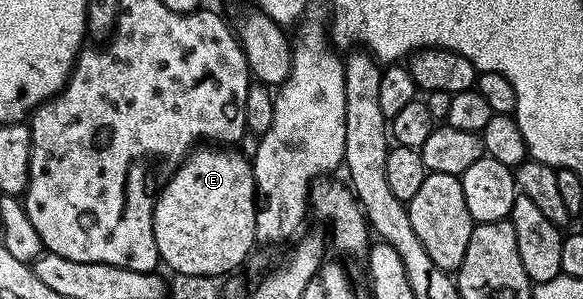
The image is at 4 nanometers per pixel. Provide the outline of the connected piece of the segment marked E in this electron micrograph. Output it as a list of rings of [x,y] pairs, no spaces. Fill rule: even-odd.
[[[202,146],[187,156],[174,177],[162,185],[154,201],[154,237],[159,261],[182,276],[222,276],[238,268],[256,248],[254,166],[236,150],[226,146]]]

